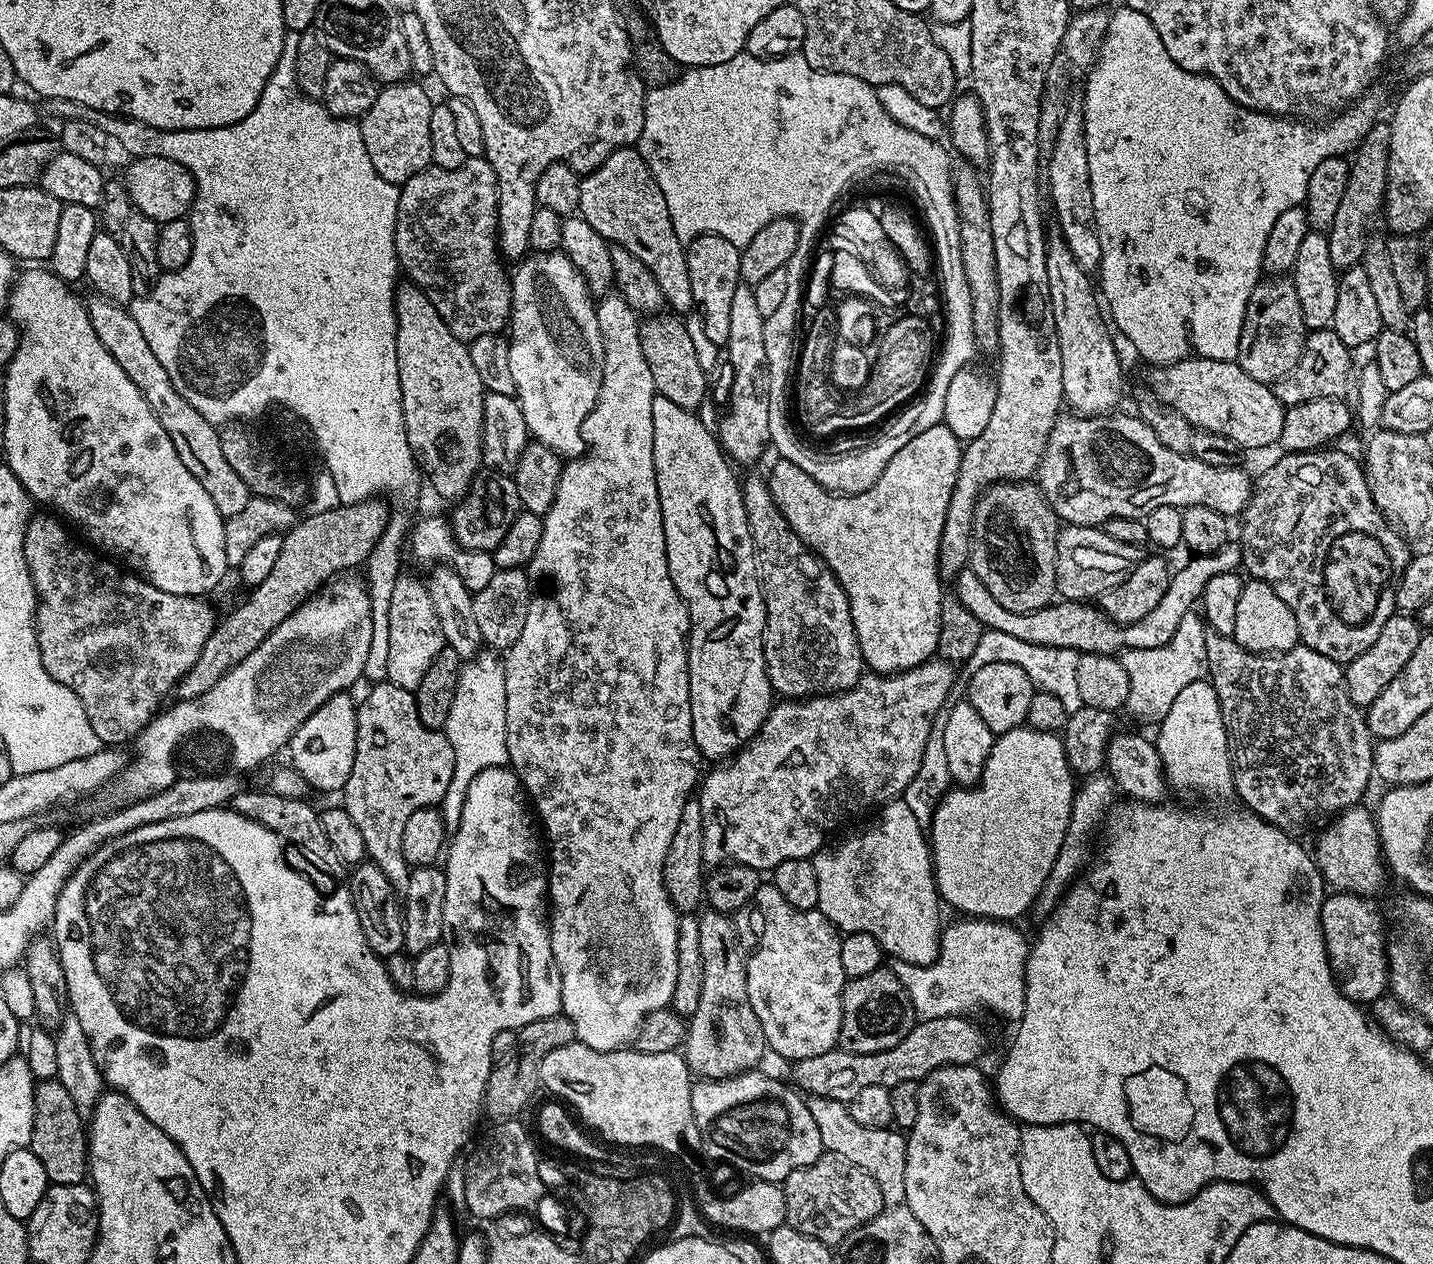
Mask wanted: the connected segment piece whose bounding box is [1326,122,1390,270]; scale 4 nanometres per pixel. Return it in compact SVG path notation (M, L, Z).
M1377 122L1362 138L1350 160L1346 190L1342 194L1342 202L1334 217L1334 226L1326 235L1330 242L1330 262L1334 262L1337 270L1357 267L1363 261L1366 242L1371 226L1381 215L1388 181L1388 151L1390 150L1390 130L1388 124Z

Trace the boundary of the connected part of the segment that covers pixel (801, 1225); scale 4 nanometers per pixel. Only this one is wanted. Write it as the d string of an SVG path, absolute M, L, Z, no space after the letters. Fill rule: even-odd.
M825 1152L810 1166L794 1170L794 1174L782 1181L782 1187L786 1198L787 1227L798 1230L810 1238L818 1238L818 1242L829 1246L839 1245L854 1229L869 1224L882 1210L882 1190L878 1190L878 1182L874 1182L874 1178L870 1178L870 1174L862 1170L862 1166L854 1166L854 1162L832 1152Z

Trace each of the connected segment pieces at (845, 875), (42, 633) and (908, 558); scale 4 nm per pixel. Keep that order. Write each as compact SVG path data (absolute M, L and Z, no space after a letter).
M902 798L888 801L876 814L876 821L865 832L860 832L833 848L825 846L811 857L814 874L818 874L818 911L841 933L870 934L870 938L877 940L891 959L932 964L940 953L942 901L932 873L929 837Z
M33 515L28 522L26 538L24 539L26 562L36 587L37 602L34 623L36 625L36 637L38 638L38 650L42 654L42 666L46 670L46 674L50 674L50 678L54 678L54 682L62 682L62 686L66 686L70 690L74 690L74 694L78 694L78 702L82 702L82 710L86 710L86 718L90 718L90 726L94 726L94 734L98 734L101 745L124 746L127 740L128 743L135 741L148 721L161 711L162 705L160 703L163 702L164 695L167 692L169 695L175 689L176 683L191 670L194 662L198 662L198 654L202 654L202 646L206 646L206 638L210 638L210 634L216 629L218 616L212 613L212 608L207 604L209 602L207 599L199 596L166 594L166 590L158 590L149 580L137 576L131 570L125 570L119 563L97 554L91 547L76 548L71 534L63 528L65 525L55 515L44 515L48 516Z
M941 422L922 430L918 438L910 438L910 442L890 458L886 470L882 470L882 478L874 482L869 492L853 496L828 492L789 460L777 459L776 465L766 472L774 506L778 506L782 518L790 522L790 530L794 530L804 545L824 561L834 578L838 578L850 602L850 618L858 634L862 658L873 672L905 672L936 656L942 614L940 543L942 528L946 526L946 510L950 510L950 494L954 494L954 482L960 473L961 455L962 441Z

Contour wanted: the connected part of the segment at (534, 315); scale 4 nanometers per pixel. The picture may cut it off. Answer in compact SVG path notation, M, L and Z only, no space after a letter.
M563 251L532 252L525 255L515 268L510 276L512 314L510 331L506 336L510 373L516 387L514 395L520 404L522 418L526 420L529 437L535 443L554 450L561 458L575 458L585 451L582 429L602 390L604 347L602 330L598 330L594 297L574 262L570 262Z

